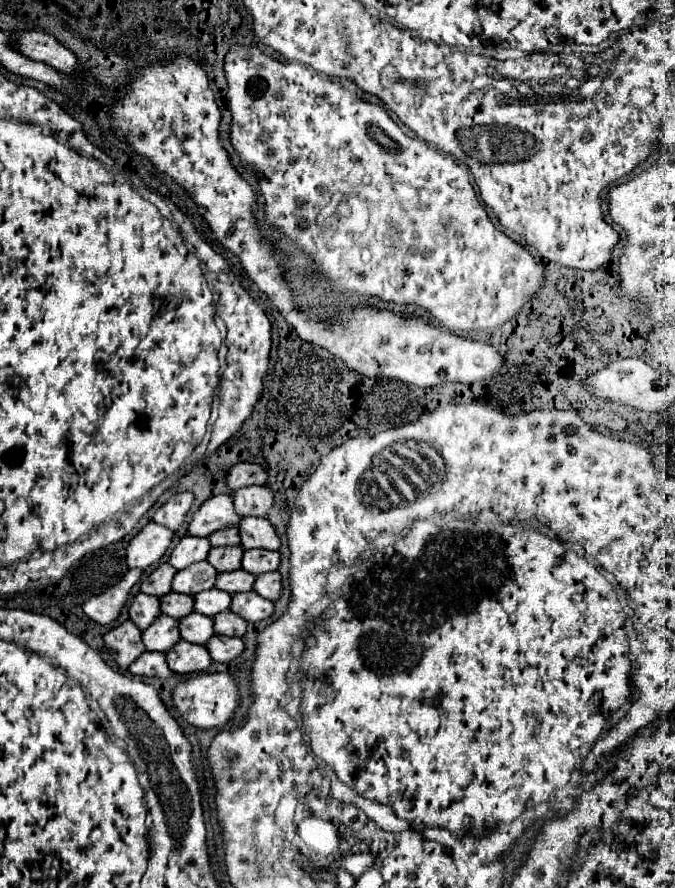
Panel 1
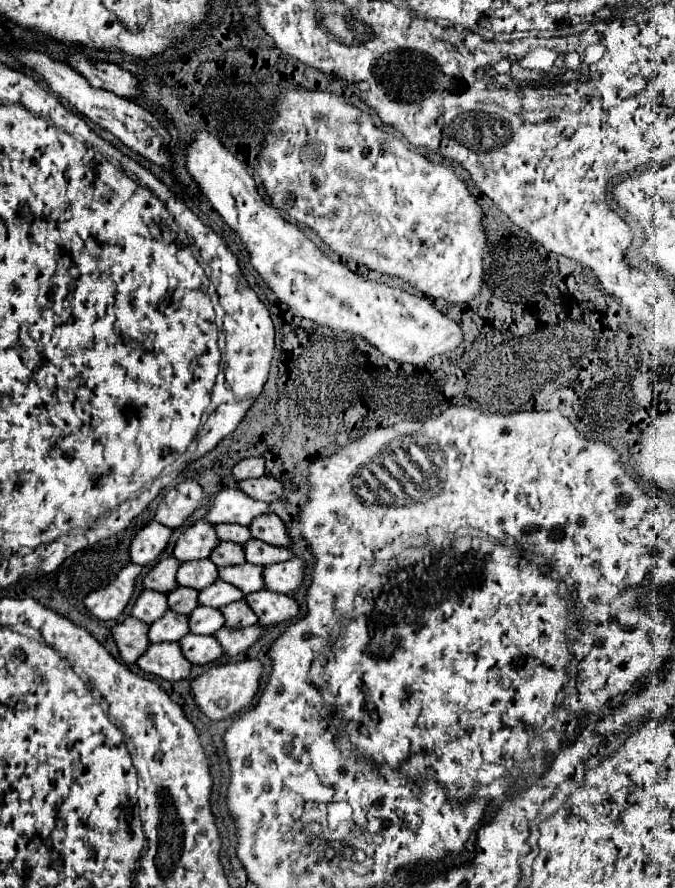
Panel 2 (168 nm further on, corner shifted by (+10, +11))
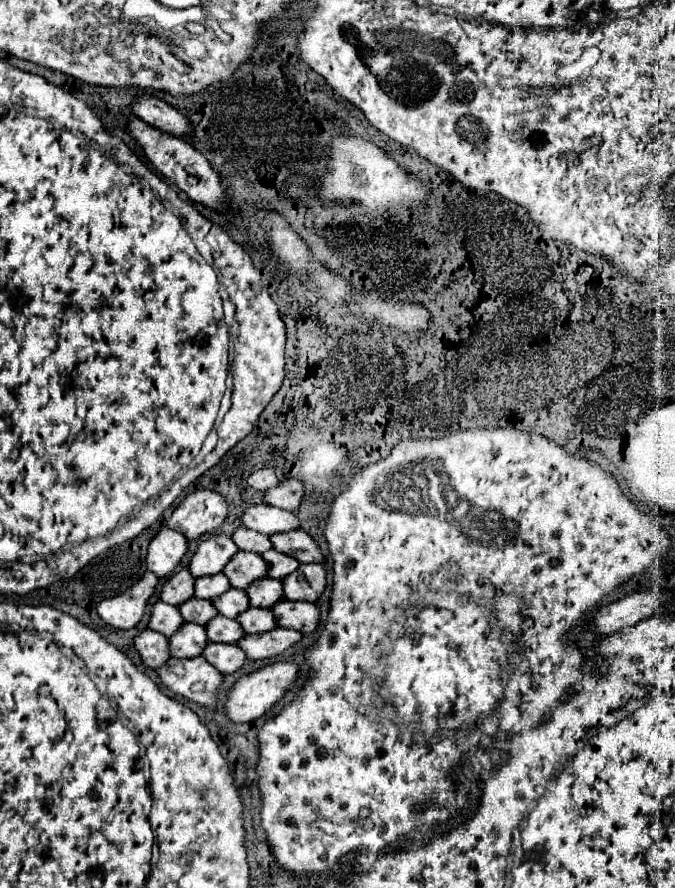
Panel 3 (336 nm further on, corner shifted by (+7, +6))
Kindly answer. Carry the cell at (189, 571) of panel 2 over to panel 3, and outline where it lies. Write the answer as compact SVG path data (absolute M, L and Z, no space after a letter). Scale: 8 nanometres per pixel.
M216 574L216 576L202 576L196 580L196 598L216 598L220 594L224 594L226 590L230 590L230 582L224 574Z

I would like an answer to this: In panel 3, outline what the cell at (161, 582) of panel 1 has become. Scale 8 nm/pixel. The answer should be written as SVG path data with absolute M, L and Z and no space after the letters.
M182 568L180 572L176 572L162 588L162 600L166 604L172 604L172 606L178 606L186 600L190 600L194 596L194 576Z

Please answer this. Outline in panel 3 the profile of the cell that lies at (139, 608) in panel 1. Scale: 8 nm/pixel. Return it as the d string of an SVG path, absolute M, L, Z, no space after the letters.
M158 600L154 604L150 624L148 624L150 630L156 630L156 632L164 634L166 638L170 638L182 624L184 624L184 620L182 620L182 614L176 606L168 606L162 600Z

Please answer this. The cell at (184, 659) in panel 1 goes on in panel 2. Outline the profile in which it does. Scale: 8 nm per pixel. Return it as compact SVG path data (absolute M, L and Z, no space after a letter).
M185 635L181 641L181 653L185 655L185 659L189 659L189 663L197 663L197 665L207 665L217 661L223 655L221 645L215 641L215 637L201 637L201 635Z

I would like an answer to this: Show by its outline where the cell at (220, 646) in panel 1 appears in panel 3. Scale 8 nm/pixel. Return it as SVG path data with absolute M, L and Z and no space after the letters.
M274 628L264 634L250 634L240 640L240 648L246 652L250 660L264 660L282 654L290 646L302 640L302 634L292 628Z

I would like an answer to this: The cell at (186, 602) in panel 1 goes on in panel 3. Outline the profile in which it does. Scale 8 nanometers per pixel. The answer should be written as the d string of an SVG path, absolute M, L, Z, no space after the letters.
M190 598L188 602L178 606L184 622L194 622L200 626L206 626L218 612L212 606L210 600L198 600L198 598Z

